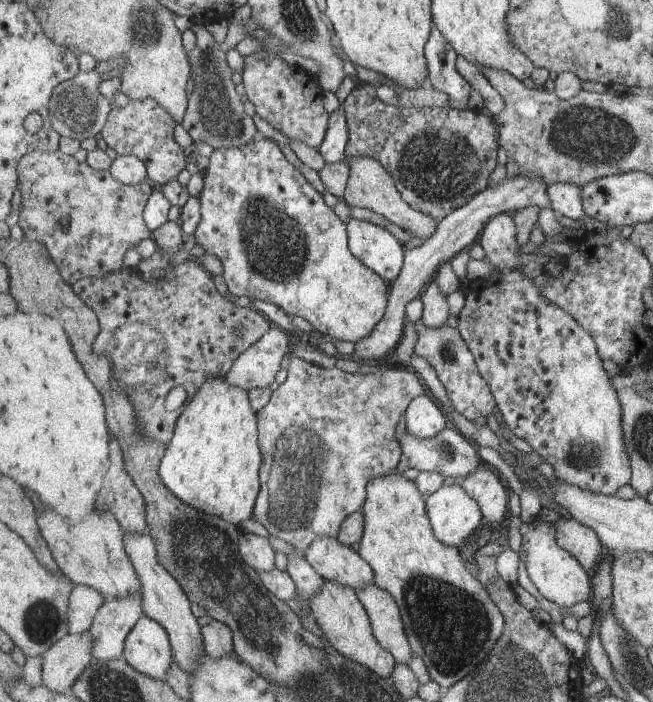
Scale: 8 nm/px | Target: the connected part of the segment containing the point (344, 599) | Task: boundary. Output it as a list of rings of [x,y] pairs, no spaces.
[[[327,579],[323,583],[322,591],[311,597],[309,603],[319,626],[337,652],[370,668],[384,679],[392,678],[397,666],[396,658],[375,638],[370,616],[362,600],[359,600],[357,590]]]

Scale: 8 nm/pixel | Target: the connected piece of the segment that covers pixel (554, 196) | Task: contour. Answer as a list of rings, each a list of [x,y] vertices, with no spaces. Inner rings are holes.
[[[564,182],[549,185],[548,193],[554,206],[553,210],[560,218],[568,222],[577,221],[586,214],[582,188],[576,184]]]

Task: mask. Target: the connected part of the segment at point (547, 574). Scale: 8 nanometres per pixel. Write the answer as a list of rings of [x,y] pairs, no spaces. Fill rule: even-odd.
[[[539,522],[534,530],[523,536],[521,543],[528,554],[527,574],[543,597],[556,603],[562,609],[574,607],[582,602],[593,602],[592,576],[575,556],[558,543],[554,524]]]

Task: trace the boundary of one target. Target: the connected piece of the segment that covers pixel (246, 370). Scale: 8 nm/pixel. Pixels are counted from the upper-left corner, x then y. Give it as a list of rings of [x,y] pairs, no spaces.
[[[273,324],[271,330],[258,343],[239,356],[225,376],[226,381],[246,391],[271,386],[281,370],[285,354],[290,352],[289,344],[289,334]]]

